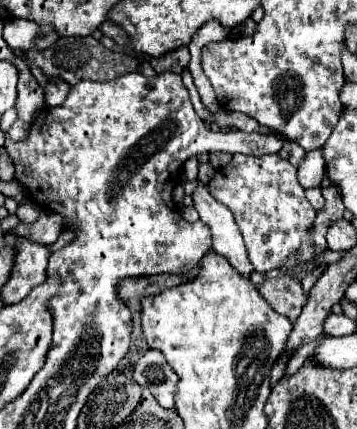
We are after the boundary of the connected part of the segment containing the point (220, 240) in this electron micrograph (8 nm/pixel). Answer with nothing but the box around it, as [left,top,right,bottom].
[192,184,254,278]

